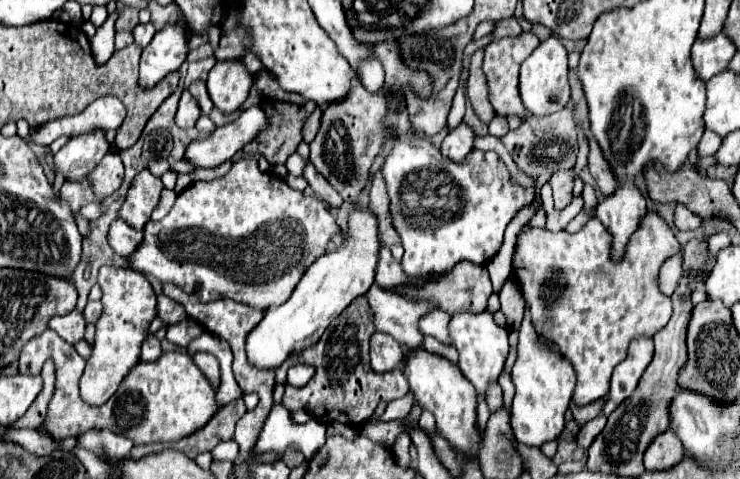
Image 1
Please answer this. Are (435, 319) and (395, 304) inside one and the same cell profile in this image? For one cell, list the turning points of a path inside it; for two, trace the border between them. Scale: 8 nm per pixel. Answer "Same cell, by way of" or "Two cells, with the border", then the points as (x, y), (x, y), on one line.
Two cells, with the border (425, 337), (418, 330), (417, 323), (420, 319), (420, 316), (427, 314), (431, 309), (433, 309), (433, 307)

